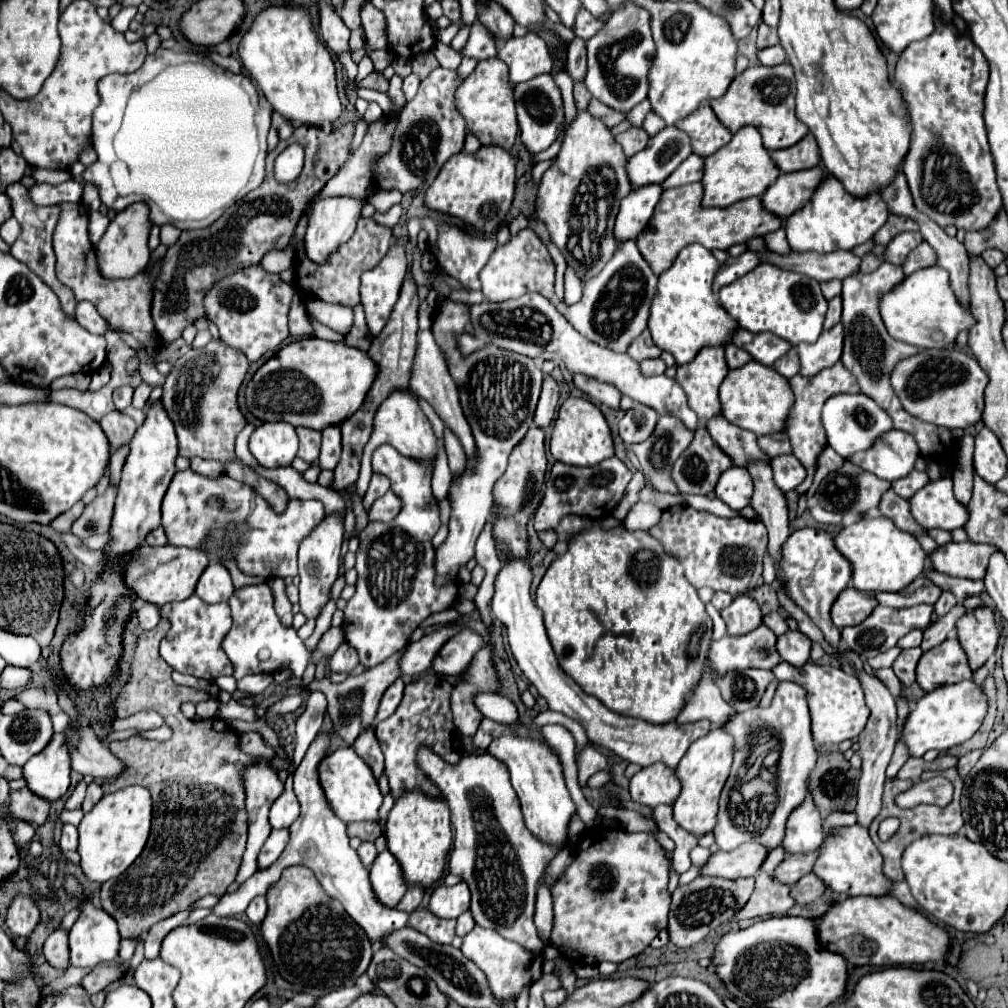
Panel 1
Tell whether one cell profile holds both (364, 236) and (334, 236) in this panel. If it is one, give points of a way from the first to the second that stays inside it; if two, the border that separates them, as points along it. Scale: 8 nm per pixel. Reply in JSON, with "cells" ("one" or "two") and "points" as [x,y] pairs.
{"cells":"two","points":[[326,263],[328,258],[333,253],[336,253],[337,249],[353,236],[359,219],[362,218]]}

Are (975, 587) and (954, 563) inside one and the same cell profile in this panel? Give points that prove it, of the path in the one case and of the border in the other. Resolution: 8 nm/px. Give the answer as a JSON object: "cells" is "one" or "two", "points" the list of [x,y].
{"cells":"two","points":[[934,570],[938,571],[939,573],[944,573],[945,575],[950,575],[951,577],[960,577],[972,580],[984,580]]}

